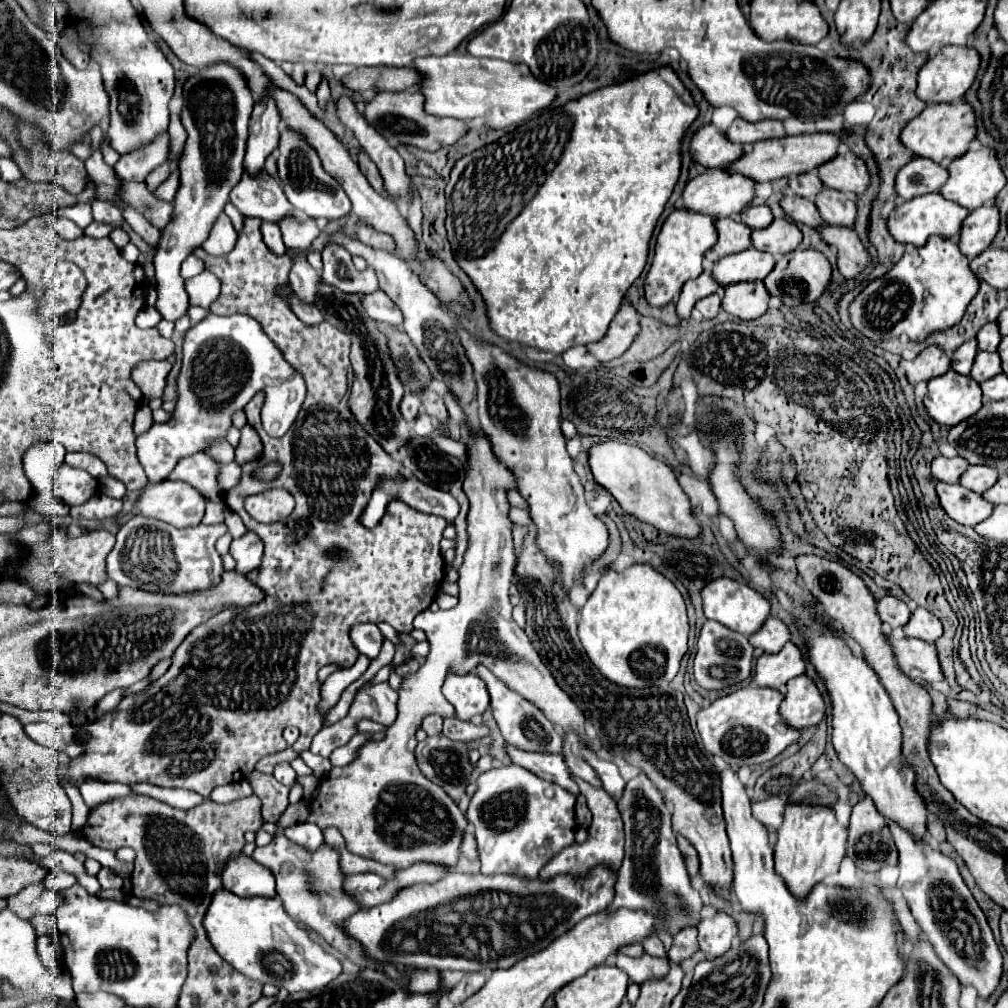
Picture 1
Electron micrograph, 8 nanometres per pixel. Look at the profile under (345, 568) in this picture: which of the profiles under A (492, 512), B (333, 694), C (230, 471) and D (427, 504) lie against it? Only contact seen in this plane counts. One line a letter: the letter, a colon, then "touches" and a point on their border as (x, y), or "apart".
A: touches (416, 615)
B: touches (320, 700)
C: touches (237, 480)
D: touches (387, 504)

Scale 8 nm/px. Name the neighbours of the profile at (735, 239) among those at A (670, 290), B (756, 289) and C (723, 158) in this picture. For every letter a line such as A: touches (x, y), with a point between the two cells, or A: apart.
A: touches (717, 237)
B: apart
C: apart

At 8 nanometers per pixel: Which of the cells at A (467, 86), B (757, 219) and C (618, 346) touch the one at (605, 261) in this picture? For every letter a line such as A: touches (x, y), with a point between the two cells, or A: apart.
A: touches (532, 115)
B: apart
C: touches (609, 324)

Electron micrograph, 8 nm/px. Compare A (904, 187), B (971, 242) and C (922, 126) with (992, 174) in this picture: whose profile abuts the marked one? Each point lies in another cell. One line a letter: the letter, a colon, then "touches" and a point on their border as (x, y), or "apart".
A: touches (947, 177)
B: touches (982, 205)
C: touches (963, 154)

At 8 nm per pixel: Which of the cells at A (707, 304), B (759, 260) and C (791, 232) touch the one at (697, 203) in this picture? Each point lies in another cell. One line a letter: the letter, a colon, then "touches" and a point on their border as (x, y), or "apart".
A: apart
B: apart
C: apart

